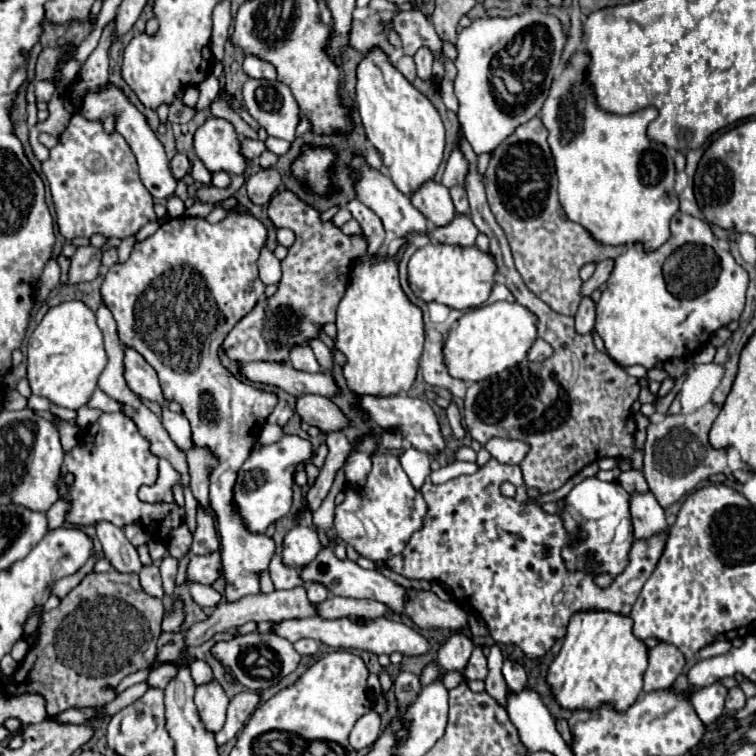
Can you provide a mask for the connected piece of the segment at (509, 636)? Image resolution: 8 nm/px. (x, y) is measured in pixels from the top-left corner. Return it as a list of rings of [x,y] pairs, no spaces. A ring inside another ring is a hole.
[[[490,459],[474,475],[460,475],[442,485],[434,485],[430,479],[426,479],[420,489],[428,503],[428,515],[424,527],[410,537],[406,549],[400,555],[386,559],[384,565],[406,579],[414,579],[414,581],[426,579],[426,581],[438,581],[448,585],[458,605],[474,607],[480,613],[496,643],[518,645],[530,659],[538,659],[554,645],[556,639],[564,637],[570,617],[578,611],[602,609],[602,611],[628,615],[644,583],[656,569],[656,563],[664,551],[668,531],[662,531],[660,535],[652,535],[652,539],[634,539],[628,551],[628,559],[630,559],[628,567],[608,587],[602,589],[596,587],[596,583],[592,581],[592,573],[568,571],[562,559],[562,549],[574,543],[572,535],[564,531],[560,515],[546,513],[538,501],[526,495],[526,489],[528,487],[522,479],[520,467],[504,465],[498,463],[496,459]],[[504,481],[516,487],[514,497],[504,497],[500,493],[500,485]]]

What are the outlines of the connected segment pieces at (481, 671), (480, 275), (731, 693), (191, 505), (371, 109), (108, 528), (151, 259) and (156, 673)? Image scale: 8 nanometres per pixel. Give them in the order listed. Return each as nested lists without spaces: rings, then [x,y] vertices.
[[[474,649],[474,651],[472,651],[472,657],[470,657],[468,665],[464,667],[462,675],[464,675],[466,679],[472,679],[472,681],[474,681],[474,679],[486,679],[488,667],[486,667],[486,657],[482,655],[482,649]]]
[[[428,243],[420,247],[408,261],[408,281],[412,291],[424,301],[438,301],[452,309],[474,309],[486,303],[492,293],[496,263],[492,253],[472,247],[456,247],[444,243]]]
[[[738,687],[728,689],[728,695],[726,695],[726,709],[728,709],[730,713],[734,713],[734,711],[742,709],[742,707],[744,707],[744,703],[746,703],[746,697],[744,697],[742,689],[738,689]]]
[[[184,487],[184,499],[186,499],[186,519],[184,519],[184,523],[188,523],[188,529],[194,535],[194,531],[196,531],[196,505],[198,503],[192,497],[192,493],[190,493],[188,487]]]
[[[372,47],[364,59],[358,63],[356,69],[356,107],[360,111],[360,119],[366,131],[366,137],[370,139],[370,143],[382,153],[384,157],[384,165],[390,171],[390,177],[394,181],[394,185],[404,193],[410,195],[414,193],[424,181],[434,179],[442,155],[444,155],[444,125],[440,119],[438,109],[390,63],[388,55],[380,49],[380,47]]]
[[[104,521],[104,523],[96,523],[96,535],[102,543],[104,555],[112,561],[116,571],[120,571],[120,573],[138,573],[142,569],[136,547],[126,539],[124,529]]]
[[[230,213],[224,221],[212,225],[202,217],[178,217],[162,223],[156,233],[138,241],[126,263],[116,263],[108,269],[102,283],[102,297],[118,323],[120,341],[126,347],[136,349],[158,373],[166,401],[176,401],[182,407],[184,417],[192,427],[192,441],[196,447],[212,451],[218,459],[210,471],[210,509],[216,515],[216,529],[220,535],[220,553],[226,577],[226,599],[236,601],[244,595],[260,593],[258,575],[268,571],[268,563],[274,555],[274,539],[268,535],[252,535],[244,527],[236,507],[232,507],[232,487],[236,483],[238,469],[248,459],[258,433],[266,423],[278,397],[270,391],[262,391],[250,383],[238,381],[220,363],[218,351],[228,331],[252,311],[258,297],[264,293],[264,283],[258,279],[256,259],[266,245],[266,227],[252,215]]]
[[[166,663],[162,667],[156,667],[150,671],[148,679],[144,683],[148,683],[148,687],[158,687],[158,689],[164,689],[168,685],[168,681],[178,673],[178,667],[172,665],[172,663]]]

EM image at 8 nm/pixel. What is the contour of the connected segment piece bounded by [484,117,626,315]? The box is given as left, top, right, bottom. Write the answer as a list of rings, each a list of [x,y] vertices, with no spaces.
[[[540,117],[516,127],[516,131],[508,135],[508,139],[504,139],[496,151],[492,151],[492,159],[484,173],[484,185],[490,209],[506,233],[516,269],[522,275],[526,287],[554,311],[562,315],[574,315],[582,299],[582,279],[578,277],[580,267],[590,261],[600,263],[602,259],[616,259],[626,251],[626,245],[604,247],[602,243],[596,243],[596,239],[592,239],[584,227],[572,223],[564,215],[556,191],[558,179],[554,159],[546,137],[548,131]]]

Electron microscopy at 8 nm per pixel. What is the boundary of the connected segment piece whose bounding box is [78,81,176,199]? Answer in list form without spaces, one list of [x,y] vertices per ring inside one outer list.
[[[110,81],[106,87],[94,91],[94,93],[86,93],[80,101],[80,109],[78,109],[80,115],[84,115],[84,119],[92,119],[92,121],[104,121],[106,117],[114,115],[116,117],[116,131],[128,141],[128,145],[132,147],[136,159],[138,159],[138,167],[140,167],[140,181],[142,185],[150,191],[150,195],[154,199],[168,199],[174,195],[174,189],[176,189],[176,179],[170,171],[170,161],[164,153],[164,147],[162,143],[158,141],[156,133],[148,127],[146,123],[146,117],[128,101],[128,97],[124,95],[122,89],[114,87]]]

